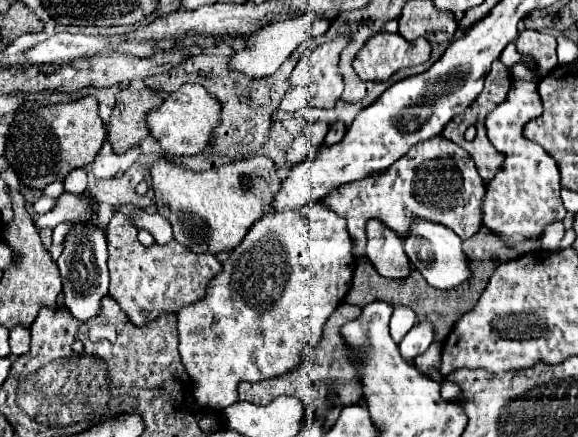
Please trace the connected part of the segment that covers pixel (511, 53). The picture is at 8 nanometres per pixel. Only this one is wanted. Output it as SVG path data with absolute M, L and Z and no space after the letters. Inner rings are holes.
M510 42L504 50L502 50L502 54L500 54L500 60L510 68L512 64L516 64L516 62L520 62L520 60L524 60L518 52L516 52L516 46L514 46L514 42Z

